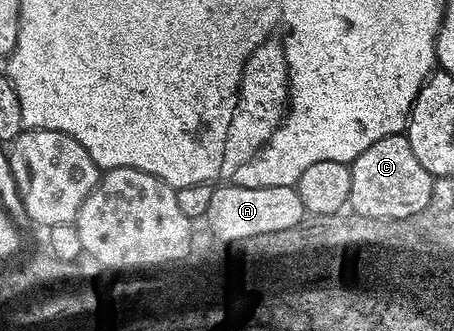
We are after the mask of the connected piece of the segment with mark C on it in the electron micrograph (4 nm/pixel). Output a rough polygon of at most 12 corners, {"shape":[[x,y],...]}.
{"shape":[[406,134],[380,137],[350,164],[348,207],[413,220],[435,176]]}

